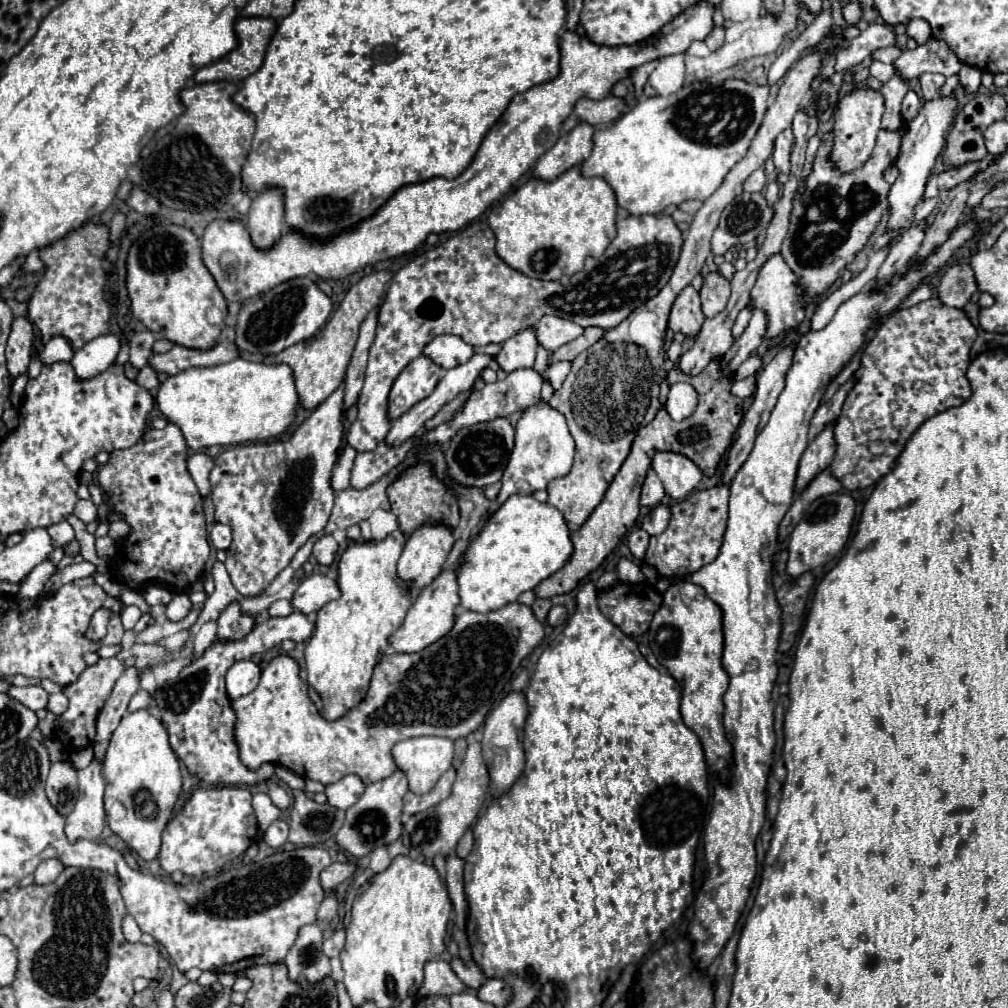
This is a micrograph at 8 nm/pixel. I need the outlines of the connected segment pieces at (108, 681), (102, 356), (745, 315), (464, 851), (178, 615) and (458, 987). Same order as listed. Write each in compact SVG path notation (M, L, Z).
M111 657L111 659L99 659L95 665L89 665L75 683L69 683L67 687L63 687L63 693L69 699L69 707L67 711L59 717L59 725L61 725L61 735L59 741L63 745L63 749L73 749L79 751L87 745L93 745L95 741L95 723L97 723L97 713L103 707L103 703L107 701L115 681L121 677L125 665Z
M115 333L95 337L93 341L85 343L79 351L75 351L71 359L77 379L83 381L103 373L115 361L119 347L121 347L121 339Z
M749 307L743 309L743 311L739 311L739 315L737 315L737 319L735 319L735 325L733 325L733 339L739 339L739 337L741 337L741 333L745 331L745 327L749 325L751 315L753 315L753 311L751 311Z
M467 829L465 831L465 835L461 837L461 841L459 841L459 845L457 845L457 855L459 857L467 857L469 855L469 851L471 851L471 847L473 847L473 831L471 829Z
M177 593L177 595L167 603L165 615L167 615L167 619L171 619L171 621L179 621L179 619L183 619L183 617L189 613L189 609L191 609L189 597L187 597L185 593Z
M433 959L425 963L425 981L419 989L419 995L453 995L463 993L465 985L457 979L457 975L451 971L449 963L441 959Z

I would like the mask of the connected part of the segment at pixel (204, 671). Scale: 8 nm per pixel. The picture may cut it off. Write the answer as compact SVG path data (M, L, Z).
M293 611L287 617L269 617L265 623L255 623L249 635L237 641L217 639L201 657L195 657L179 673L173 685L163 685L153 693L153 707L161 717L169 733L169 745L177 759L185 763L189 775L205 781L213 787L229 785L259 785L275 775L275 765L261 765L259 769L249 769L239 757L239 745L235 741L237 717L231 707L231 699L225 691L227 669L241 659L251 659L257 653L265 653L285 639L295 643L309 639L313 623L307 615Z

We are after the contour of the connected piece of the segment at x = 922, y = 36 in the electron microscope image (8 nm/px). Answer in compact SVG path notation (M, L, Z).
M911 19L907 23L907 35L913 37L917 43L927 41L927 37L931 37L931 27L925 19Z

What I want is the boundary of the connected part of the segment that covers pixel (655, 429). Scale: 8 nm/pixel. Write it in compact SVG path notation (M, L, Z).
M713 359L697 377L691 375L683 375L679 369L671 369L667 379L661 383L661 395L659 399L665 399L665 393L669 391L669 387L673 383L685 381L691 383L699 395L699 403L693 415L689 415L689 419L683 421L673 421L669 417L669 413L665 411L665 407L659 409L657 417L643 429L639 429L639 435L635 437L633 445L631 445L631 453L625 459L625 463L621 465L619 473L615 475L615 479L611 481L605 497L601 499L601 503L595 507L595 511L589 515L589 519L571 533L571 543L573 543L573 555L569 557L569 561L551 577L547 577L545 581L541 581L535 587L535 595L537 597L553 597L553 595L561 595L561 593L569 593L571 589L577 587L577 583L595 567L601 565L601 561L615 549L615 545L619 543L621 535L625 535L633 523L639 517L639 495L641 495L641 485L645 481L647 471L651 469L651 459L657 451L675 451L681 453L685 457L689 457L705 475L713 475L715 467L721 459L721 455L727 451L727 447L731 445L731 437L737 429L737 425L743 419L743 401L739 397L733 397L729 393L731 389L731 379L721 379L719 373L719 359Z

